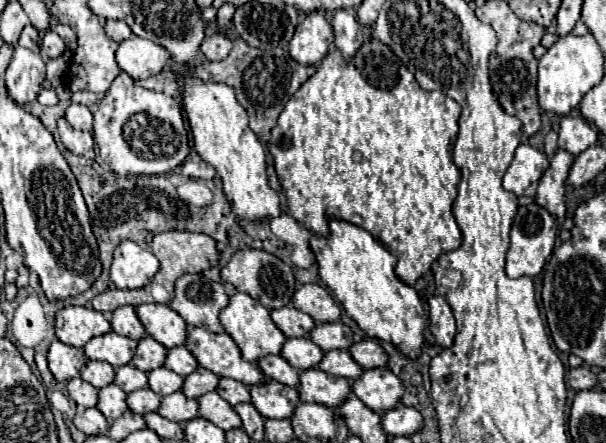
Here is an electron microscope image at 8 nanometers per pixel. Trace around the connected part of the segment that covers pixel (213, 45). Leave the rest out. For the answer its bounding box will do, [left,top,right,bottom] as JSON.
[200,34,232,60]

